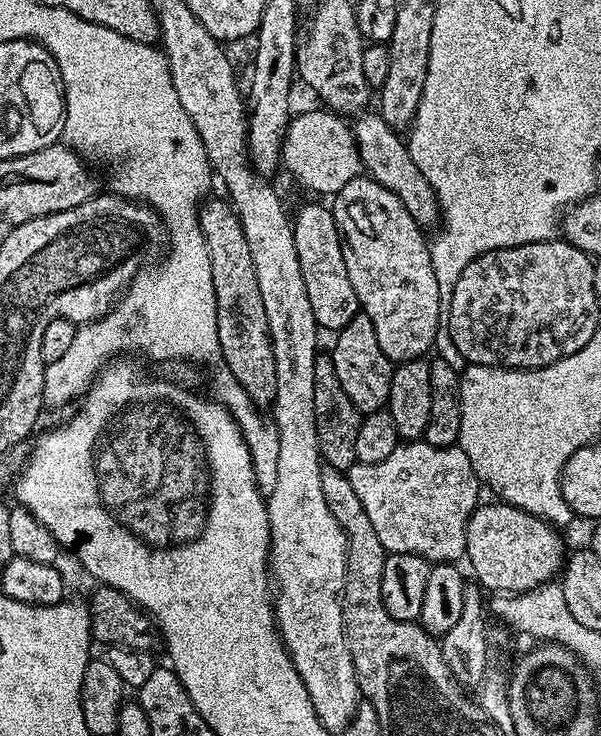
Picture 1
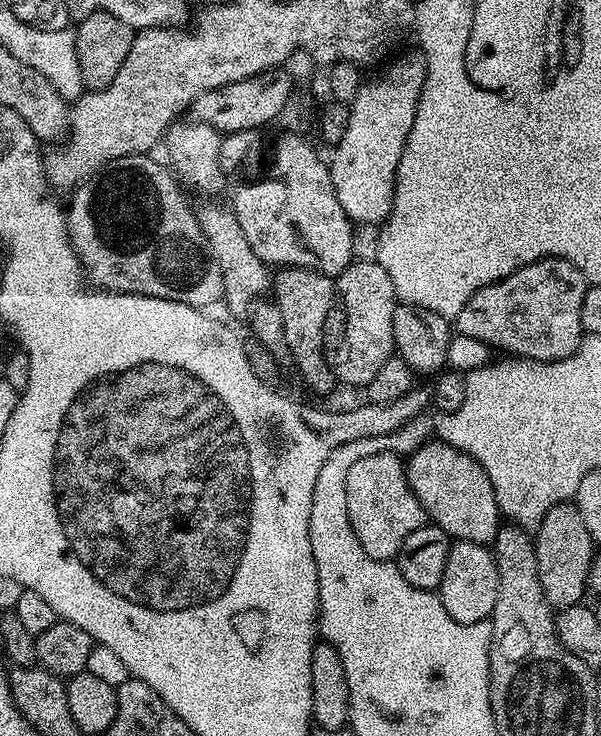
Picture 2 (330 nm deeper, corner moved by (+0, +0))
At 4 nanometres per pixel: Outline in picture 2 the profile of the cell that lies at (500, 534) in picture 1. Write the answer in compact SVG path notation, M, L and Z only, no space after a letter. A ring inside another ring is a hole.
M433 438L420 445L407 457L409 486L424 507L427 519L437 524L453 541L469 540L475 544L491 545L502 526L500 507L494 498L494 486L486 478L486 470L462 450Z

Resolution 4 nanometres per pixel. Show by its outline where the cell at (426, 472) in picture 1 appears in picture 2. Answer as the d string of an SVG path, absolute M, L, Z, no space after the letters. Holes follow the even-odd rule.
M392 452L367 455L350 466L346 478L346 512L362 548L375 560L392 560L406 534L428 522L424 507L409 486L403 459Z

